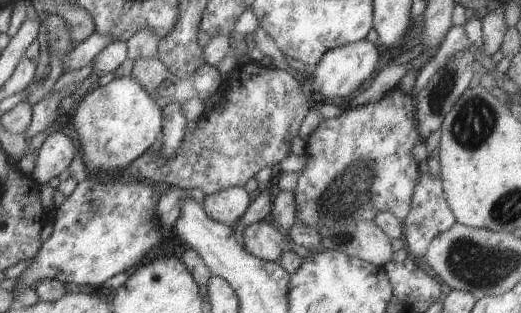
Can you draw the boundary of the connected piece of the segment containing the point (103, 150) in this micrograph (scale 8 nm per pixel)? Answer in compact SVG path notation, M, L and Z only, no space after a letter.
M114 78L106 85L97 86L85 93L78 101L75 110L66 111L72 120L74 131L78 135L80 154L83 164L88 171L108 171L128 167L137 157L140 157L161 133L162 112L150 99L146 90L138 85L134 78Z

